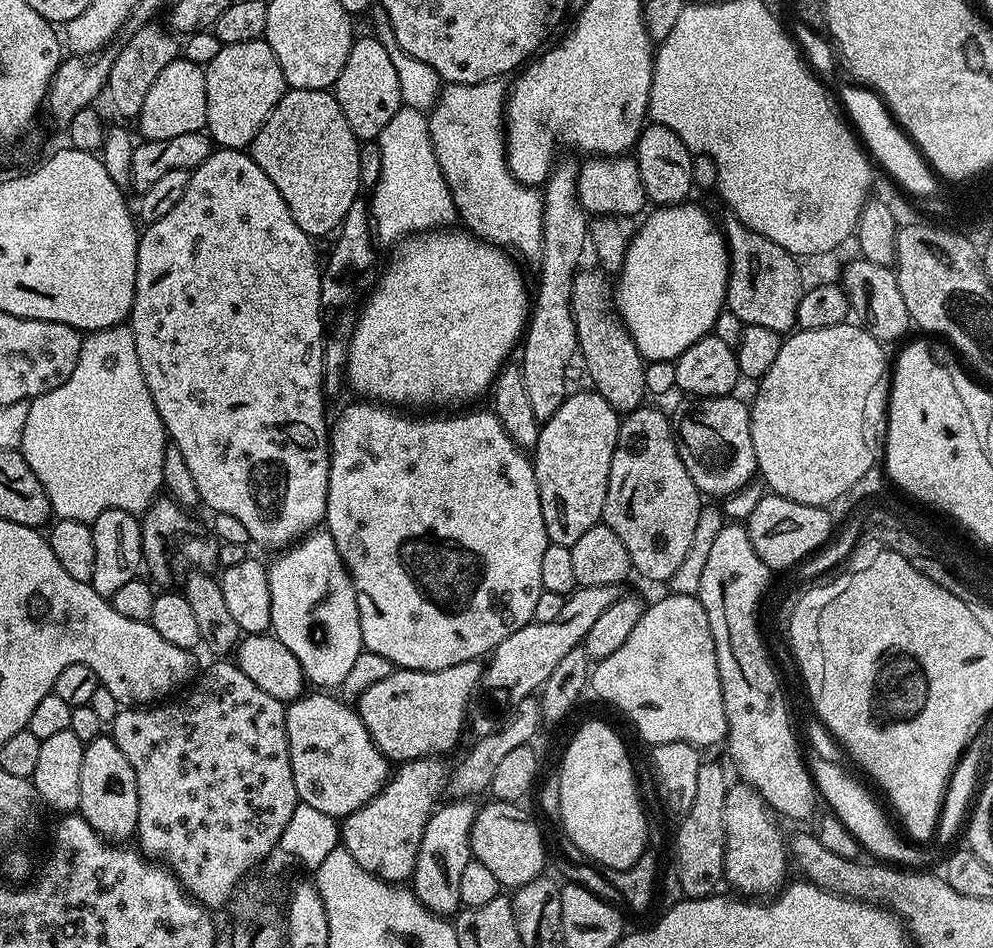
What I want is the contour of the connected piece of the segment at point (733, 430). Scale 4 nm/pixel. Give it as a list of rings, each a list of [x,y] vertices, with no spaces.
[[[736,394],[706,396],[693,399],[691,403],[674,420],[678,454],[690,478],[694,478],[694,486],[705,497],[730,497],[751,485],[752,475],[755,477],[758,472],[749,405],[743,404]]]

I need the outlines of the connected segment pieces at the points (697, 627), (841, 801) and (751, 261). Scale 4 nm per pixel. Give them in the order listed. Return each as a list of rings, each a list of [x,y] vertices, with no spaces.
[[[667,595],[662,597],[661,600],[654,601],[653,604],[649,603],[644,609],[642,618],[638,618],[638,626],[634,626],[634,630],[630,630],[630,638],[626,638],[626,642],[622,642],[622,646],[618,646],[618,650],[614,650],[614,654],[610,654],[605,660],[599,661],[591,669],[591,691],[593,688],[606,703],[613,704],[618,711],[624,712],[625,718],[636,727],[637,734],[648,743],[648,746],[665,744],[666,742],[686,742],[697,746],[716,744],[719,740],[721,743],[728,735],[728,723],[726,722],[726,710],[724,709],[724,699],[722,698],[722,686],[718,678],[718,658],[714,650],[714,638],[710,634],[710,622],[706,618],[706,610],[701,606],[697,597]]]
[[[811,751],[806,758],[808,772],[812,776],[813,784],[816,785],[817,793],[821,799],[826,800],[829,811],[835,813],[836,817],[861,844],[861,849],[870,852],[871,857],[881,861],[897,864],[900,866],[918,866],[922,860],[921,852],[914,848],[898,830],[894,830],[879,804],[872,798],[871,794],[856,780],[848,776],[847,772],[840,768],[837,761],[822,758],[820,754]]]
[[[728,218],[728,221],[723,221],[722,231],[724,240],[728,243],[727,311],[737,316],[744,325],[766,326],[766,330],[774,330],[781,334],[791,333],[797,327],[798,304],[806,291],[806,283],[804,284],[803,278],[800,277],[800,268],[796,265],[799,263],[792,258],[780,258],[785,253],[782,246],[778,246],[778,242],[770,242],[770,238],[750,230],[741,220]]]

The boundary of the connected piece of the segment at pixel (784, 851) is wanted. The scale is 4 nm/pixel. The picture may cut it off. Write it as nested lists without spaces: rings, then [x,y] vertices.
[[[736,782],[729,787],[728,793],[726,794],[726,806],[724,807],[724,829],[726,830],[726,846],[724,847],[724,880],[727,883],[732,883],[737,893],[743,894],[748,898],[768,898],[773,894],[779,893],[780,889],[785,887],[786,879],[784,875],[787,874],[788,868],[790,872],[790,853],[786,847],[786,836],[780,833],[780,828],[776,825],[777,817],[774,815],[768,803],[762,798],[762,794],[757,792],[756,789],[750,787],[749,784],[743,782]]]

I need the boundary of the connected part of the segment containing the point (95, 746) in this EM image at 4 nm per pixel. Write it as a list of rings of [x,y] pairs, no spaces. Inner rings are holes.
[[[101,734],[85,743],[81,781],[79,816],[86,818],[92,829],[109,842],[131,841],[136,835],[138,826],[138,782],[134,778],[134,766],[130,766],[130,758],[126,758],[126,754],[118,750],[118,742],[114,742],[111,735]]]

